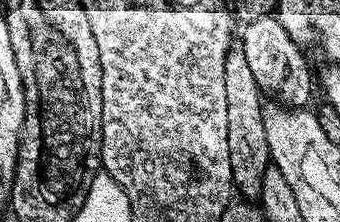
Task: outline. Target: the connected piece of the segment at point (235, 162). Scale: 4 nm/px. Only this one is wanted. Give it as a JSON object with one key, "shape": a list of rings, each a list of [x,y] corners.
{"shape":[[[231,45],[224,66],[224,92],[228,99],[228,164],[232,164],[234,190],[243,199],[258,200],[264,188],[264,172],[271,166],[271,158],[264,132],[264,91],[256,84],[241,45]]]}

